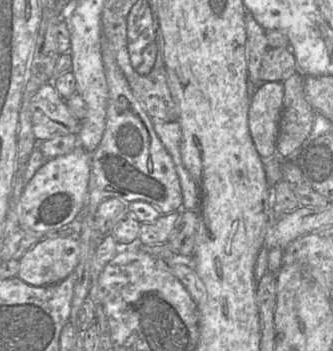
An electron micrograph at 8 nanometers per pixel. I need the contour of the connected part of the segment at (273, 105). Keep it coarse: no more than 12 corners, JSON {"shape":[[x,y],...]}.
{"shape":[[283,84],[257,85],[248,128],[262,159],[276,156]]}

